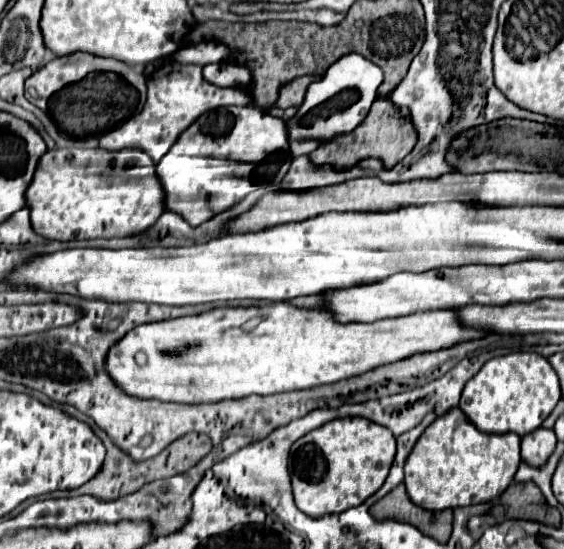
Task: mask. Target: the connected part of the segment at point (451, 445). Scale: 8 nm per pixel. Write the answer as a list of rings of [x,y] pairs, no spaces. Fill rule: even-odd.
[[[454,407],[426,427],[416,441],[404,465],[404,485],[410,499],[428,511],[486,503],[512,483],[520,461],[518,435],[482,433],[466,419],[460,407]]]

